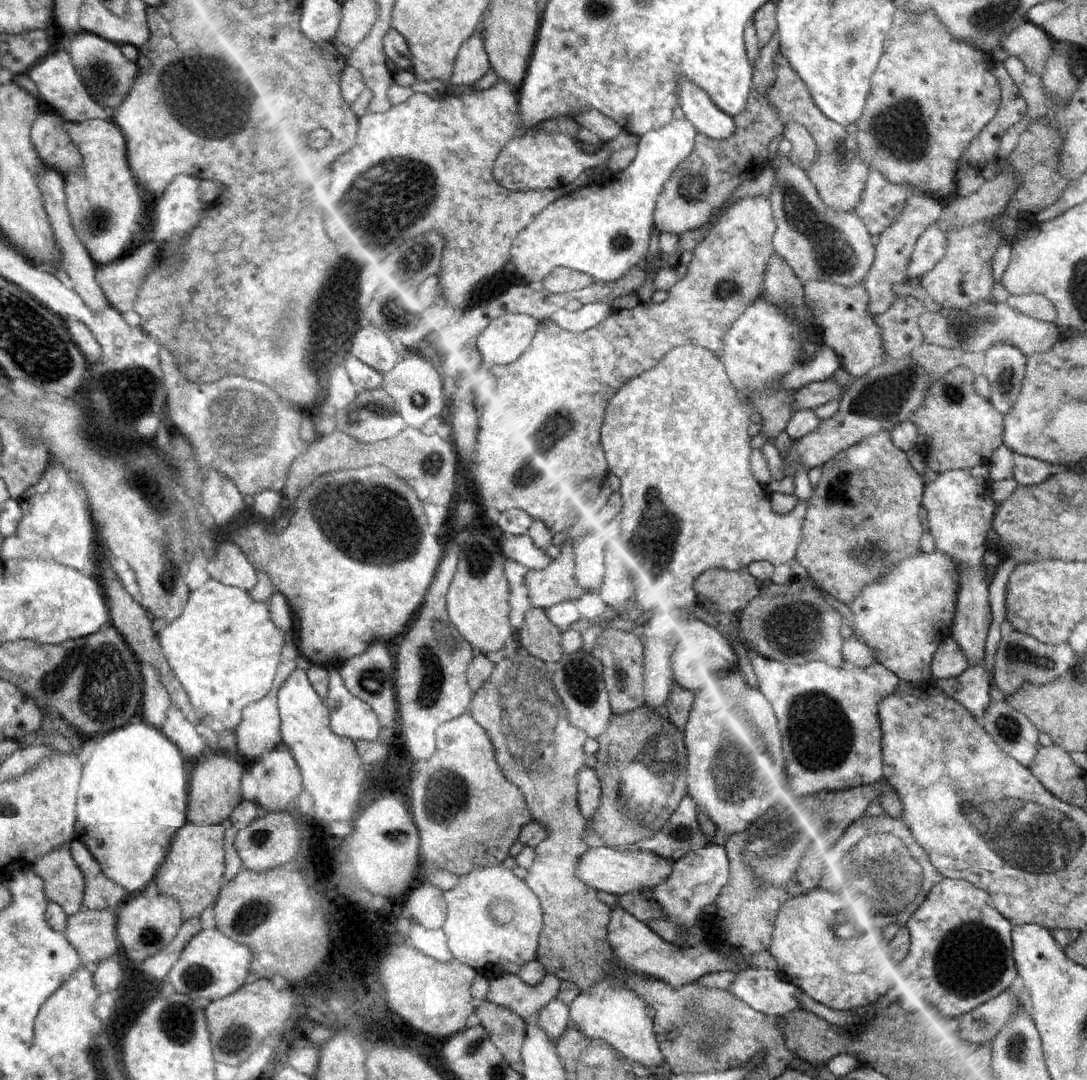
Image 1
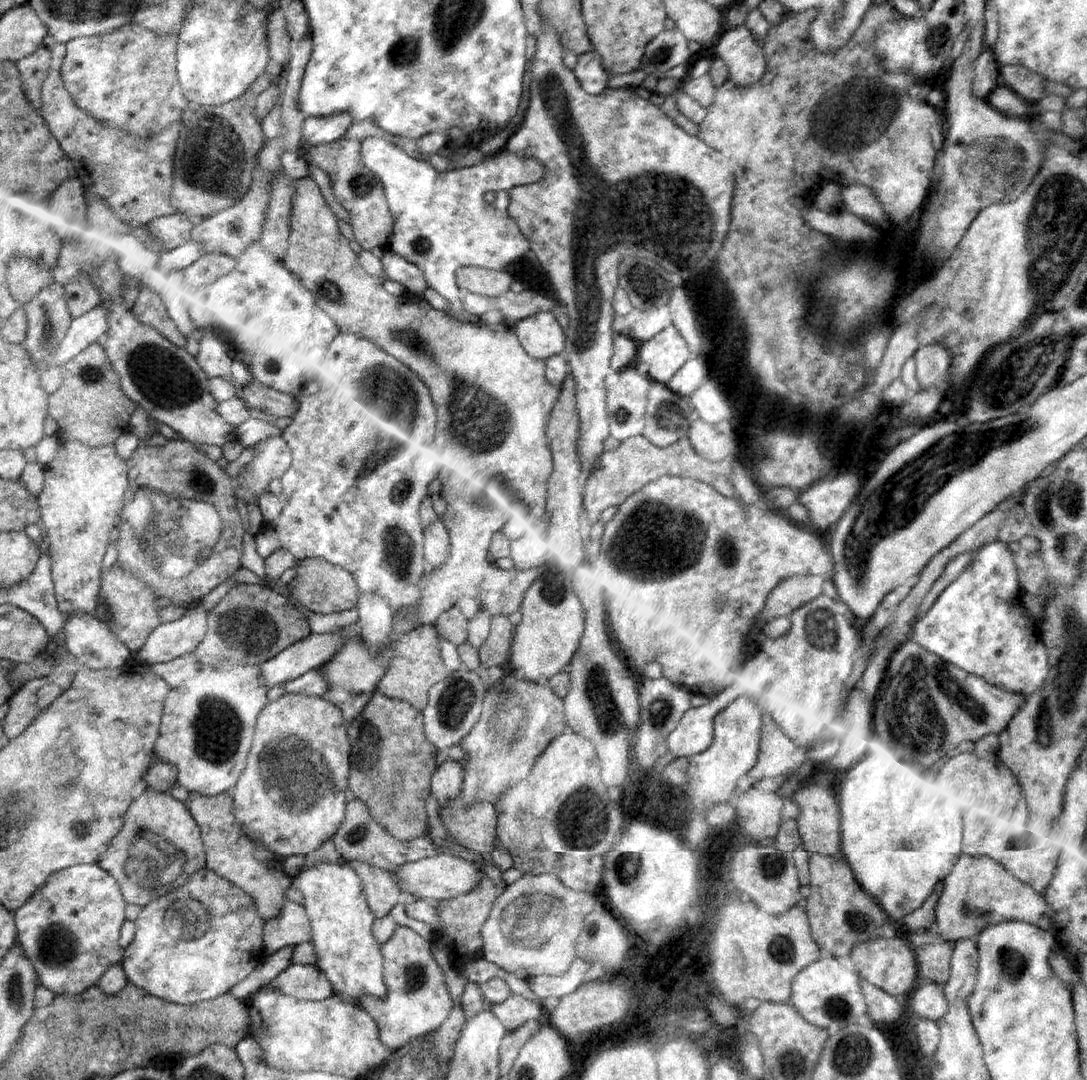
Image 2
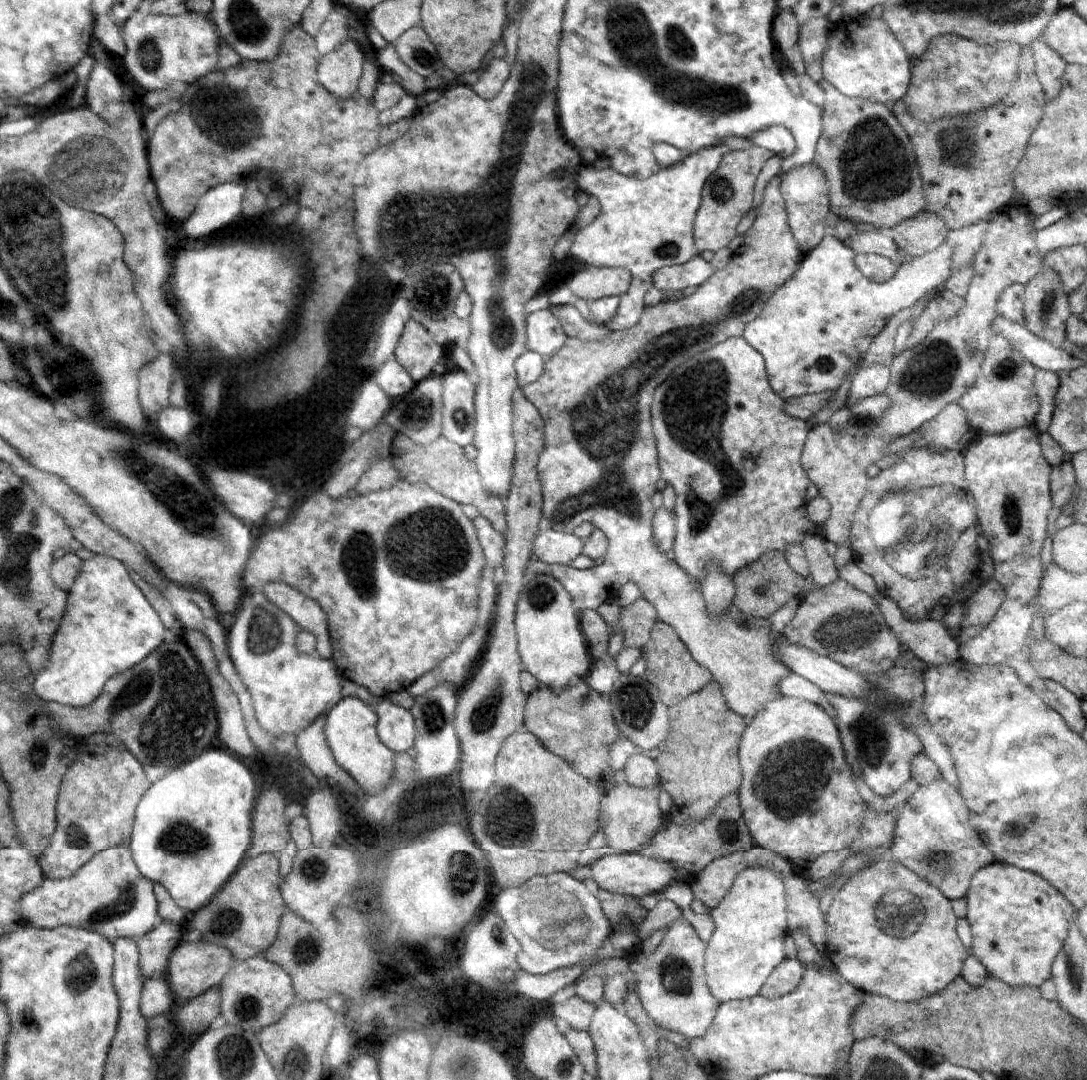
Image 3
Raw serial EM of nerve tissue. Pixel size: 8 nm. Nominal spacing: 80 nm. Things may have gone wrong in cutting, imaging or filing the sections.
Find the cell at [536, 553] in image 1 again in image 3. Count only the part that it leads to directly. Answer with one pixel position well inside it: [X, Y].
[554, 548]

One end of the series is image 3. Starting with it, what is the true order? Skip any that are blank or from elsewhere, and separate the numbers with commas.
3, 2, 1

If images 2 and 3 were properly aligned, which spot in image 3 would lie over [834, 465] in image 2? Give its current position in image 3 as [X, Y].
[248, 467]

